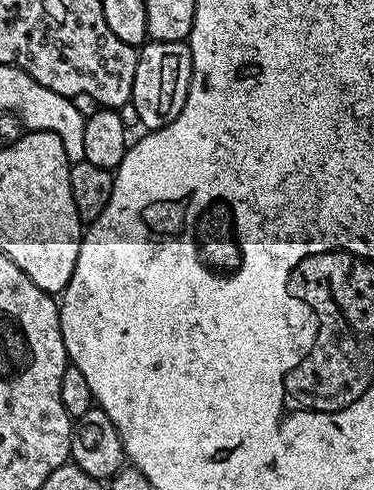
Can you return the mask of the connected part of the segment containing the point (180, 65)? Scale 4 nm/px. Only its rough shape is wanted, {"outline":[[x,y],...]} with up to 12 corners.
{"outline":[[187,41],[139,50],[132,104],[151,131],[182,111],[192,78]]}

